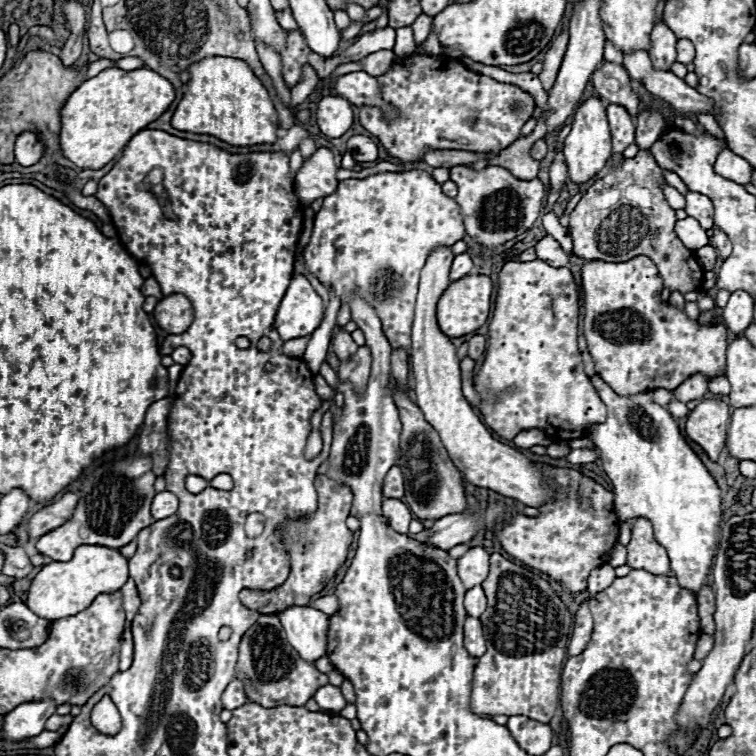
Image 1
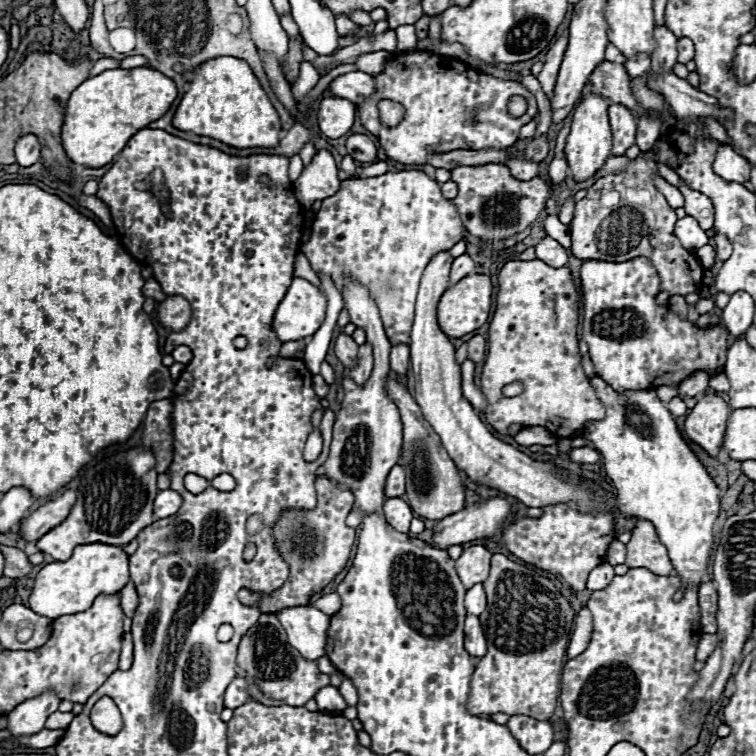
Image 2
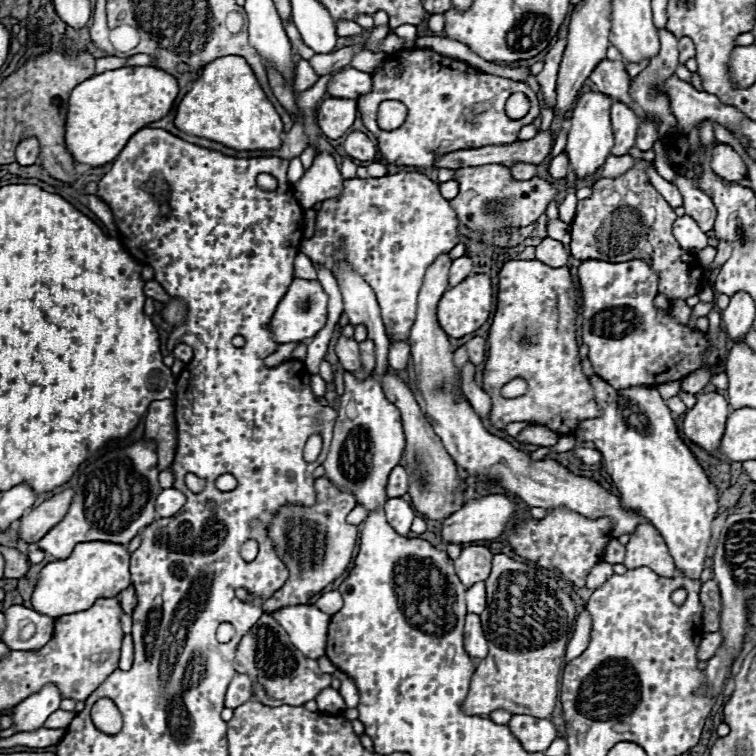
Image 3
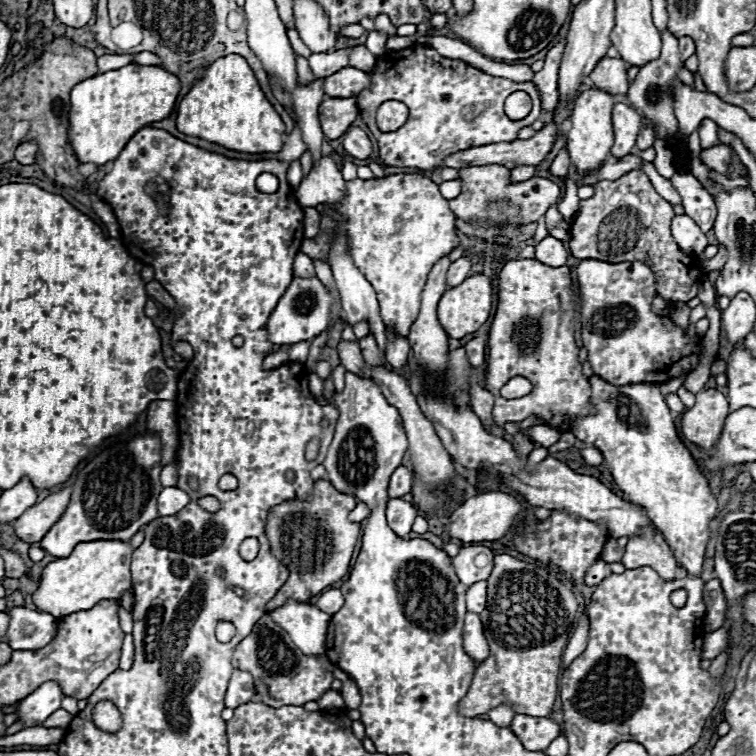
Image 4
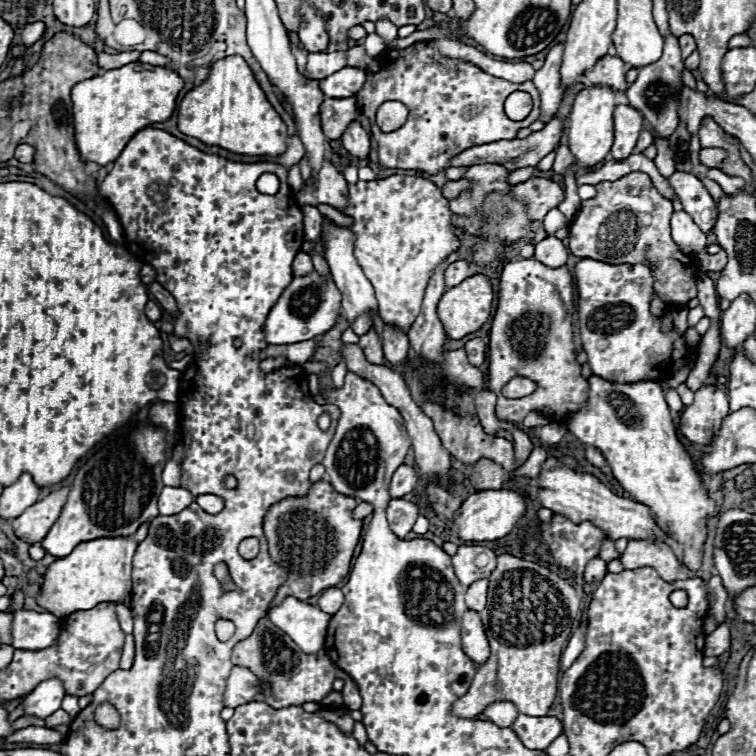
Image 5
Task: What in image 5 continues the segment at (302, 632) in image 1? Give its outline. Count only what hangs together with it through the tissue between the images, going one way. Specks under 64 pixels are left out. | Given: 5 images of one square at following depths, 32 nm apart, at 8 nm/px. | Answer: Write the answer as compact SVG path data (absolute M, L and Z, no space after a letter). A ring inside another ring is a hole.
M288 596L282 604L268 610L268 618L284 630L302 652L316 654L324 648L330 614L322 612L318 606Z

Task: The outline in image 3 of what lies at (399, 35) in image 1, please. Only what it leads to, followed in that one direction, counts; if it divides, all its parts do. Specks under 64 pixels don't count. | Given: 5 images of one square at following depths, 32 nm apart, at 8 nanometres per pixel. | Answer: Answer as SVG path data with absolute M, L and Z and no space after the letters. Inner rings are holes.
M402 24L402 26L398 26L394 32L404 40L402 50L410 50L410 48L416 46L416 38L418 38L418 36L416 36L416 26L414 26L414 24Z

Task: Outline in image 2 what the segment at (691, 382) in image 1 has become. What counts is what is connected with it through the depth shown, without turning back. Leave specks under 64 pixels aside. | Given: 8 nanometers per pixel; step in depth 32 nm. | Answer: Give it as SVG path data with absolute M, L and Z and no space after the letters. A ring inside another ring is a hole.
M694 372L692 376L688 376L680 386L678 386L678 398L686 400L686 398L698 398L706 392L708 388L708 380L710 376L706 372Z

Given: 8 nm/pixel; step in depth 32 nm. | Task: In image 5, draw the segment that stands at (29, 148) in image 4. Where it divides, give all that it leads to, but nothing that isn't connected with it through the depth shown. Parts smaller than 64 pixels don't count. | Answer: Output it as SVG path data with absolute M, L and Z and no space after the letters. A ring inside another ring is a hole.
M20 144L18 148L16 148L16 160L18 162L22 162L22 164L32 164L32 160L34 160L34 146L30 146L30 144Z

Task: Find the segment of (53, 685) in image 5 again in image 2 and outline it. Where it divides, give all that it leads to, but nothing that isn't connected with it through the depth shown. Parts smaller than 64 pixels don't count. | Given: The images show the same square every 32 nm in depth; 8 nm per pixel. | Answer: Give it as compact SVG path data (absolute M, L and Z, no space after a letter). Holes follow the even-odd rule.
M44 692L38 698L30 698L18 704L12 712L8 712L8 732L12 738L32 736L44 728L44 722L50 714L58 710L58 698L54 692Z

